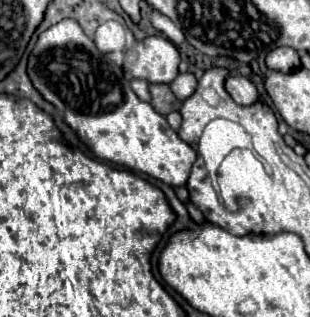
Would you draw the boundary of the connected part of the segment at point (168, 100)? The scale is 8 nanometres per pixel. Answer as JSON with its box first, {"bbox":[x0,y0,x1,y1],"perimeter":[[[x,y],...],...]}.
{"bbox":[150,83,180,115],"perimeter":[[[164,83],[150,85],[150,93],[152,93],[152,105],[154,105],[154,109],[158,113],[162,113],[162,115],[168,115],[170,111],[174,111],[174,109],[180,107],[180,101],[170,91],[170,85],[164,85]]]}

